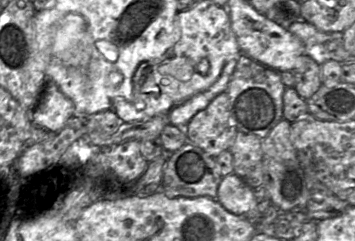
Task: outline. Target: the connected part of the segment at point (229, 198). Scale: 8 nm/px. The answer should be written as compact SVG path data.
M235 173L222 177L216 200L237 216L257 210L254 189Z

